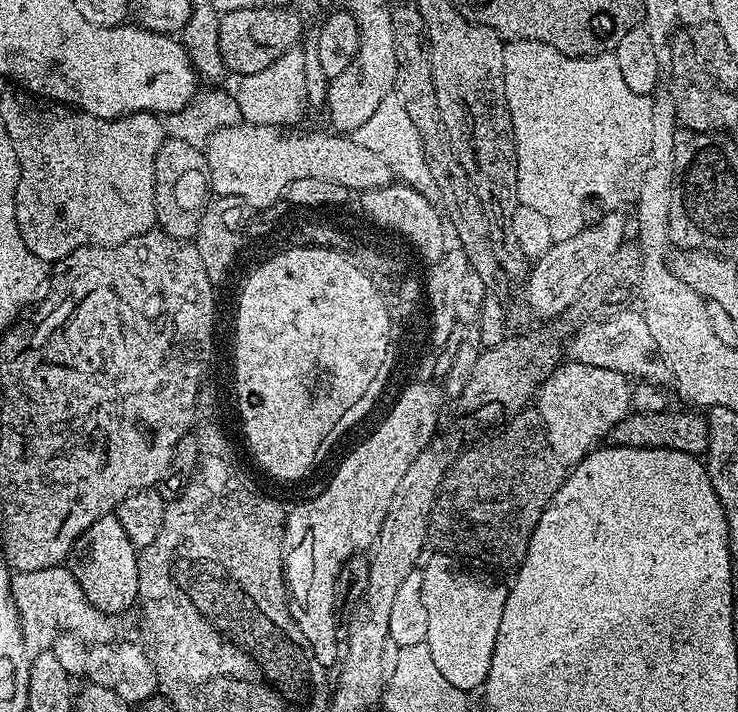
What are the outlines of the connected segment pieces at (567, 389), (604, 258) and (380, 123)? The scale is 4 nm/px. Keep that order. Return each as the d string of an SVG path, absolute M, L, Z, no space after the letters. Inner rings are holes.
M564 362L557 366L553 372L550 373L547 380L540 384L538 389L538 400L539 398L540 404L538 403L538 411L542 418L542 422L544 423L544 429L548 431L548 441L554 450L554 454L566 466L575 466L579 464L589 452L593 451L593 449L603 441L600 440L603 436L607 437L612 429L615 428L616 424L625 420L632 412L632 384L630 383L629 377L622 375L620 372L615 372L614 370L606 370L605 368L599 368L598 366L586 366L585 364L578 364L575 362Z
M609 210L599 220L574 234L574 238L553 242L544 254L534 260L527 273L529 306L540 316L556 316L566 311L571 304L573 307L579 301L588 280L626 243L624 231L627 228L629 231L630 224L624 221L623 214Z
M395 94L382 98L378 110L374 110L374 114L370 114L370 118L366 118L366 122L362 122L362 126L358 126L358 130L351 132L350 136L358 142L358 146L366 146L366 150L378 154L397 181L418 190L430 201L438 201L438 186L434 186L430 166L426 166L426 154L422 154L422 138L418 138L418 130L414 130L406 109Z

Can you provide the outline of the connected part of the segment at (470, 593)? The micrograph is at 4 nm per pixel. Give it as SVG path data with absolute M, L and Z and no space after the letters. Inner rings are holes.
M432 554L422 571L422 602L426 602L430 654L446 682L464 693L476 691L483 685L493 661L494 642L498 626L502 623L502 610L506 610L508 588L479 580L455 556Z

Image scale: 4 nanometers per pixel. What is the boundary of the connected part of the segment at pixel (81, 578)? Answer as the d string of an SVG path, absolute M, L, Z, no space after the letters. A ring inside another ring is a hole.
M114 514L107 516L100 516L95 522L85 530L78 539L74 542L72 552L69 554L66 567L74 574L74 578L78 582L80 589L86 594L86 598L94 605L98 610L107 612L109 614L124 614L124 611L131 606L132 603L137 603L140 591L138 590L138 549L130 542L130 538L126 538L126 530L122 530L122 522L118 522L118 518Z

